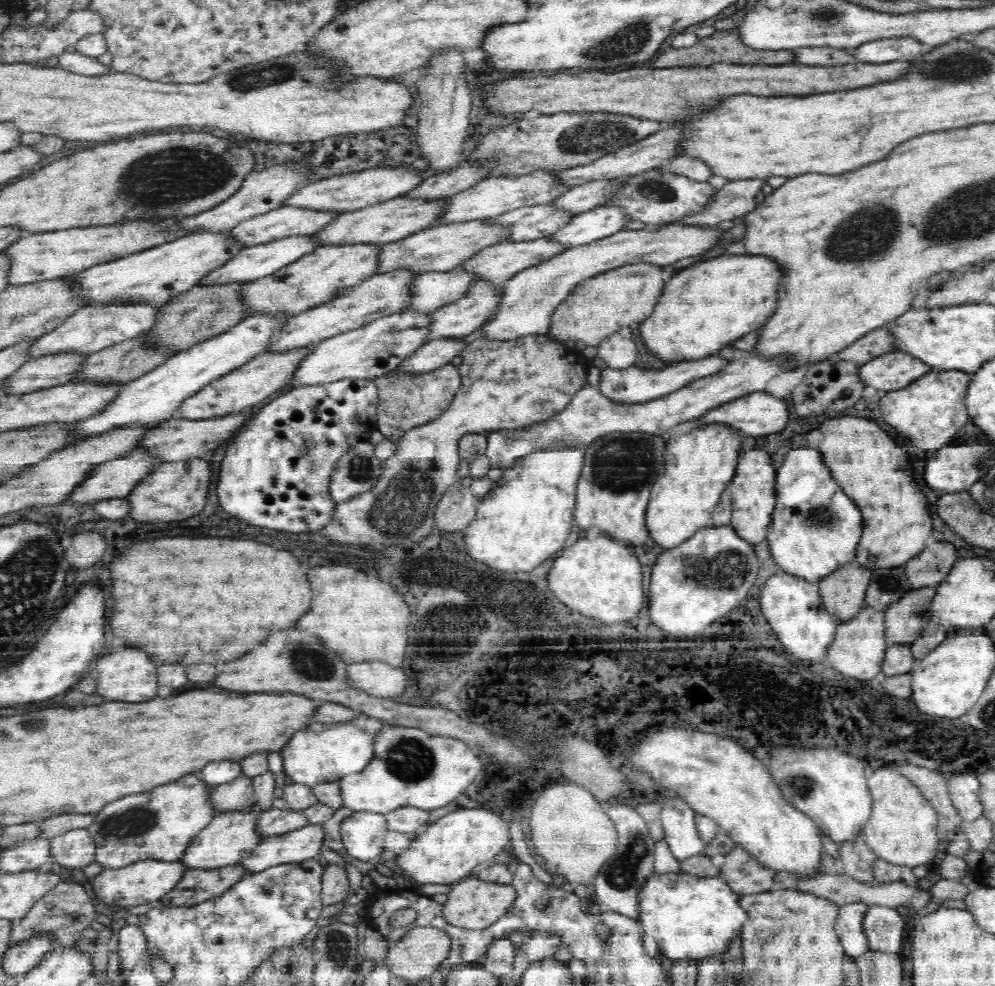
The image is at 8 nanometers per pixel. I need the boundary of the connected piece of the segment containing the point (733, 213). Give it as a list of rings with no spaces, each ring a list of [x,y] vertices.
[[[747,178],[729,180],[718,189],[706,212],[684,217],[682,222],[698,226],[714,226],[723,220],[738,219],[756,208],[756,196],[760,194],[766,179]]]

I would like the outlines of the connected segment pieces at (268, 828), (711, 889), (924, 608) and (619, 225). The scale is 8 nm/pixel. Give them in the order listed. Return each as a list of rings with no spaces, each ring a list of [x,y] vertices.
[[[271,808],[260,814],[256,824],[257,832],[261,838],[288,834],[292,830],[300,830],[301,827],[308,826],[308,818],[300,810],[280,810]]]
[[[685,873],[649,875],[638,892],[638,921],[645,933],[658,944],[660,954],[678,959],[702,960],[708,955],[722,955],[734,936],[741,934],[747,912],[740,907],[740,897],[720,876],[700,877]]]
[[[937,587],[911,589],[885,610],[887,646],[912,644],[933,621],[932,599]]]
[[[600,206],[588,212],[577,212],[566,226],[546,238],[558,240],[567,248],[590,244],[612,236],[630,222],[630,215],[622,207]]]

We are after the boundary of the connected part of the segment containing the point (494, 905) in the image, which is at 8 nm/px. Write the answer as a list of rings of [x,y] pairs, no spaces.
[[[468,876],[453,884],[447,895],[448,900],[441,910],[445,921],[450,925],[472,930],[480,930],[494,924],[497,918],[500,918],[508,909],[512,908],[514,900],[518,896],[511,884],[484,882],[474,876]]]

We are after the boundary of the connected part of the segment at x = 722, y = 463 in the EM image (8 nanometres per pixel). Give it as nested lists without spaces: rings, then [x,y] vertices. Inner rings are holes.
[[[727,423],[704,424],[666,445],[664,470],[653,482],[645,516],[648,532],[658,546],[676,548],[697,530],[710,526],[712,510],[735,476],[740,448],[740,434]]]

